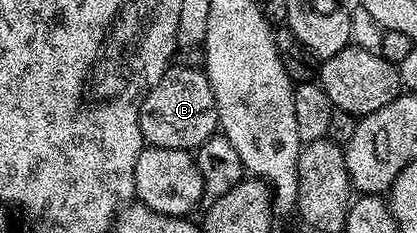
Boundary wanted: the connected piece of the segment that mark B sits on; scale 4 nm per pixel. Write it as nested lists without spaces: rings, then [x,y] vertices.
[[[174,64],[155,83],[155,87],[141,98],[139,119],[141,134],[146,146],[164,149],[188,149],[196,151],[207,138],[218,132],[217,108],[211,83],[202,70],[188,70]]]

